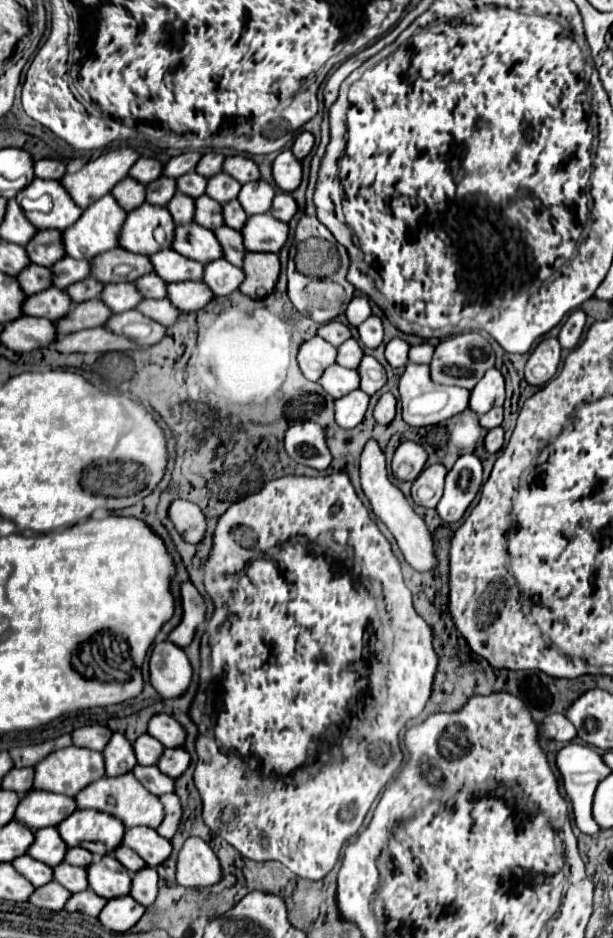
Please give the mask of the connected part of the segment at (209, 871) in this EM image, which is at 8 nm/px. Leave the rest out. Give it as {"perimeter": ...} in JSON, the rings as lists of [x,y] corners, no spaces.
{"perimeter":[[[188,838],[178,854],[178,884],[186,888],[206,888],[218,884],[222,878],[222,864],[214,850],[202,838]]]}

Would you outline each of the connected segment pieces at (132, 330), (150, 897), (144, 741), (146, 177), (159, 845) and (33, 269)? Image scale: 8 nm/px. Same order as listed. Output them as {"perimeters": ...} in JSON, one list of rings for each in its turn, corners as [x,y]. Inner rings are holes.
{"perimeters":[[[[126,310],[116,314],[106,328],[114,330],[116,334],[126,334],[128,338],[138,338],[142,346],[152,346],[158,344],[166,336],[166,326],[154,322],[152,318],[144,316],[138,310]]],[[[148,866],[146,870],[142,870],[142,874],[134,874],[130,896],[134,896],[134,900],[144,904],[144,906],[154,904],[154,900],[158,896],[158,872],[156,872],[156,868]]],[[[144,734],[144,736],[140,736],[134,742],[134,750],[136,750],[138,764],[142,764],[142,766],[156,766],[160,756],[162,756],[162,752],[164,752],[164,746],[156,738]]],[[[140,158],[134,166],[134,170],[130,170],[130,176],[132,178],[138,178],[140,182],[154,182],[162,176],[162,170],[164,170],[164,164],[156,158]]],[[[142,826],[134,828],[134,830],[126,830],[124,846],[130,846],[138,854],[142,854],[142,858],[146,858],[146,862],[150,866],[160,866],[172,854],[170,840],[162,838],[156,830],[142,828]]],[[[30,264],[26,270],[22,270],[22,274],[18,274],[18,282],[28,296],[38,294],[38,292],[54,286],[50,268],[44,268],[44,266],[38,266],[38,264]]]]}

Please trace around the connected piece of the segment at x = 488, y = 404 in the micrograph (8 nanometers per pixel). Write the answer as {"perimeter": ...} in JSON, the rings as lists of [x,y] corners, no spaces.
{"perimeter":[[[490,368],[484,374],[484,378],[474,386],[472,396],[470,396],[470,408],[482,416],[494,406],[502,406],[504,396],[506,396],[504,376],[498,368]]]}

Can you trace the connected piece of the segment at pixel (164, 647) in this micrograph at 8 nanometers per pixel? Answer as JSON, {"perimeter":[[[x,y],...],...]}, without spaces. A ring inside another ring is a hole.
{"perimeter":[[[170,640],[158,642],[150,656],[150,682],[164,698],[182,696],[192,682],[192,666],[186,652]]]}

